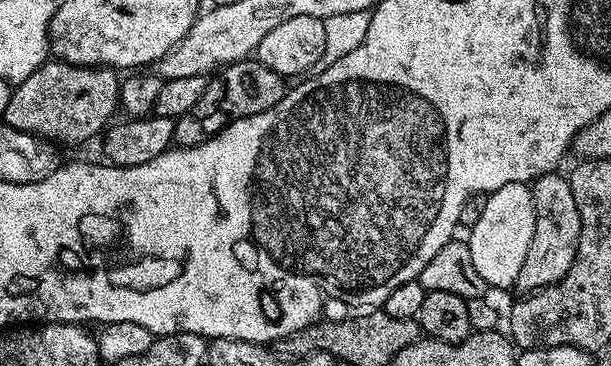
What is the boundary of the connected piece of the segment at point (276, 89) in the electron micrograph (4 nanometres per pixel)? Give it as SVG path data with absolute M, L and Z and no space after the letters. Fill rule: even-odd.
M247 58L219 69L206 83L196 106L174 120L174 144L180 148L195 148L224 129L232 121L276 106L288 91L285 77L264 66L256 58Z

